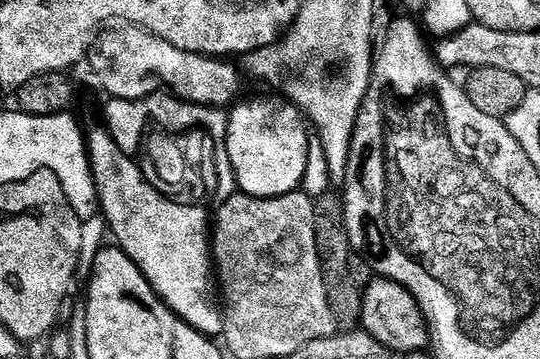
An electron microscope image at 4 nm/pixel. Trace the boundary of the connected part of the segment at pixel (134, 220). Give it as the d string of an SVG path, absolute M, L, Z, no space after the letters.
M99 127L92 134L89 132L86 138L89 163L92 165L93 181L99 197L99 208L107 221L111 236L116 236L115 244L138 266L144 278L152 284L152 290L168 304L172 312L177 313L185 323L203 333L205 337L219 338L224 332L224 315L213 281L210 213L199 209L196 203L181 203L157 189L135 160L119 149L106 128Z

